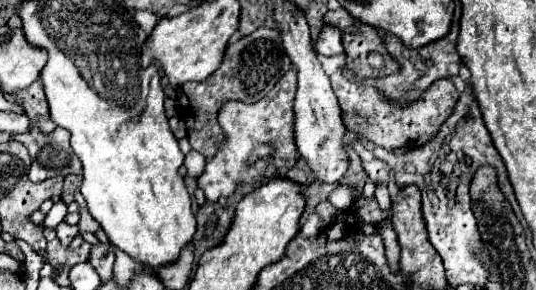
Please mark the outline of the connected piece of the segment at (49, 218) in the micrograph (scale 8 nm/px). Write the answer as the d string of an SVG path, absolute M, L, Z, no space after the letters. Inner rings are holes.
M58 201L50 211L48 211L48 215L46 215L46 219L44 219L44 227L56 227L62 219L66 217L66 205L62 203L62 201Z

